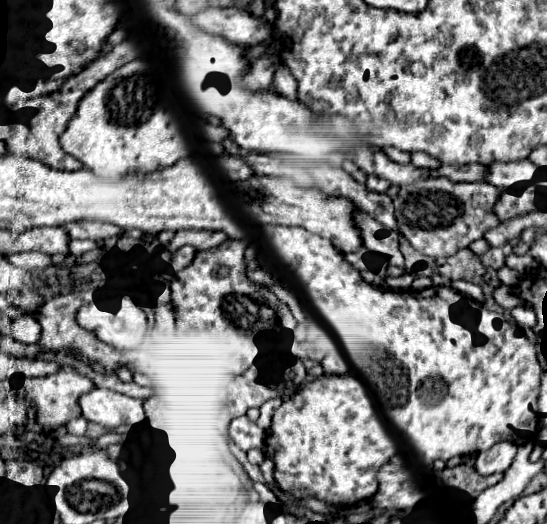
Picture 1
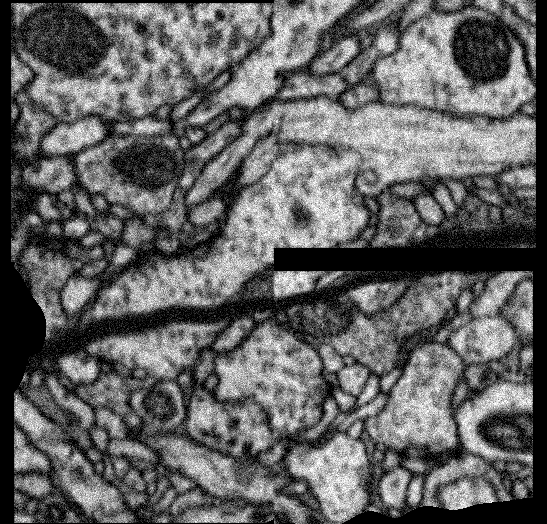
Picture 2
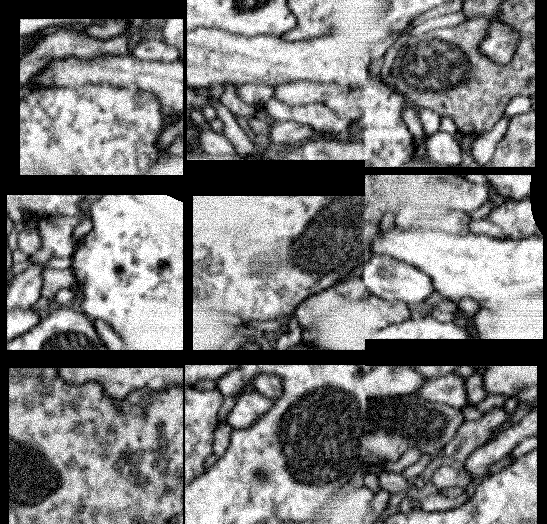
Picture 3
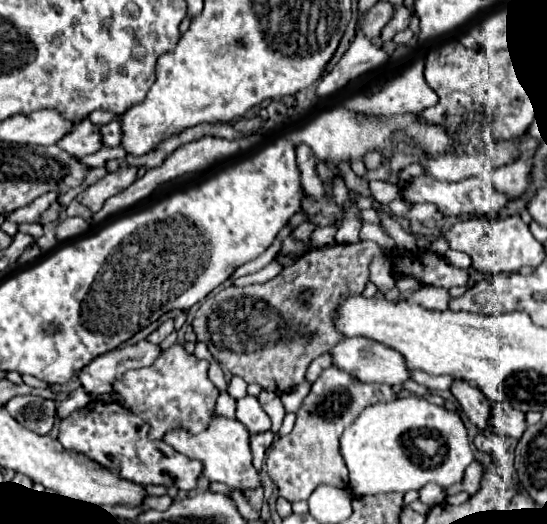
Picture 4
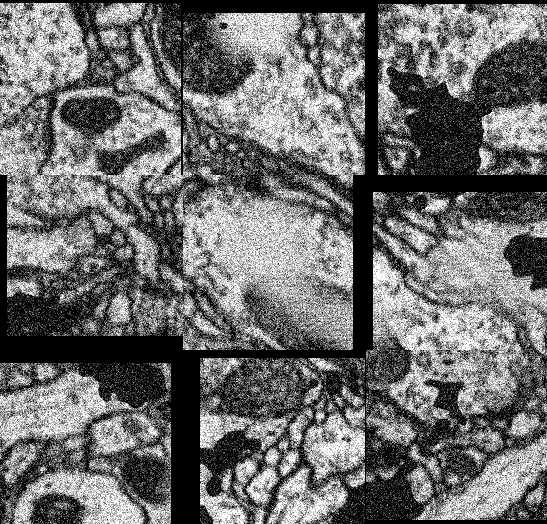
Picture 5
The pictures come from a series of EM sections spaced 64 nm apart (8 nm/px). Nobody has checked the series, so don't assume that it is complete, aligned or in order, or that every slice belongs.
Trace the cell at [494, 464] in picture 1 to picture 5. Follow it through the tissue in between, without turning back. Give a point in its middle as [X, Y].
[523, 423]

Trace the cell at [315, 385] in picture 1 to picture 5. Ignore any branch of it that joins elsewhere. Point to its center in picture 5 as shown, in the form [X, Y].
[334, 448]

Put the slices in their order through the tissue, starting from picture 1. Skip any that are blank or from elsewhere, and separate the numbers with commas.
1, 2, 3, 4, 5

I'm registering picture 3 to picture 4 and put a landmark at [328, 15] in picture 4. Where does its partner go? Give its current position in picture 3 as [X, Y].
[351, 447]

